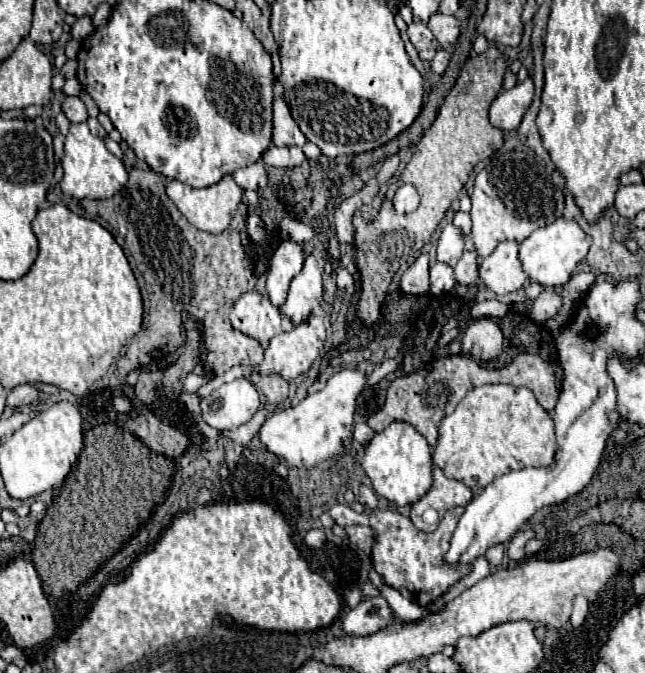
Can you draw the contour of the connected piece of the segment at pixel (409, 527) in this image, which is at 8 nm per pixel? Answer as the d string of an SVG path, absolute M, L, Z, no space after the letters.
M336 504L328 510L328 514L336 520L338 526L354 526L354 524L360 524L360 526L370 526L372 532L374 532L374 546L372 546L372 562L374 562L374 568L376 572L384 578L384 582L392 588L396 588L404 598L412 600L414 604L418 606L428 606L430 602L438 600L448 588L452 588L460 578L464 578L470 570L472 570L472 564L446 564L446 552L448 552L448 546L450 546L450 536L454 534L454 528L462 516L462 506L456 506L452 510L448 510L440 522L440 526L432 532L432 534L426 534L422 530L418 530L412 520L396 510L376 510L376 512L354 512L348 504Z

